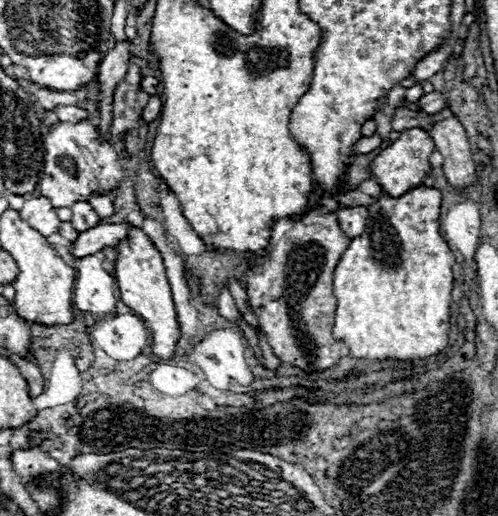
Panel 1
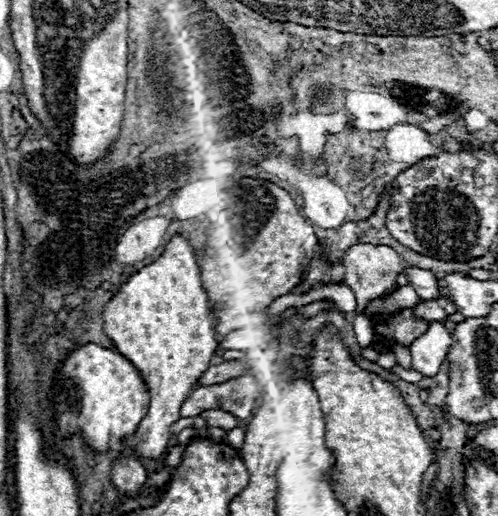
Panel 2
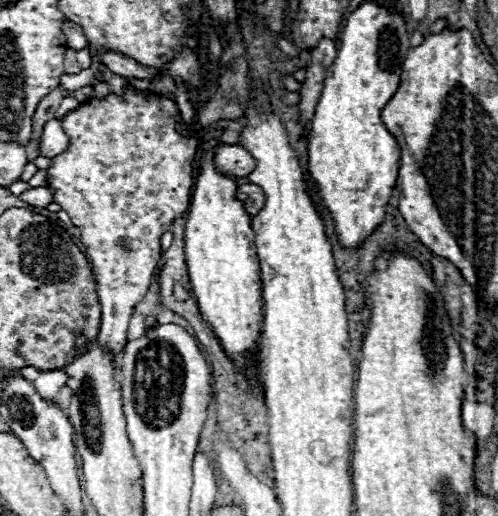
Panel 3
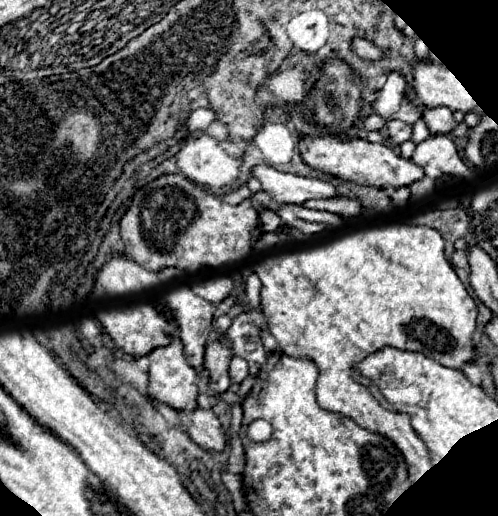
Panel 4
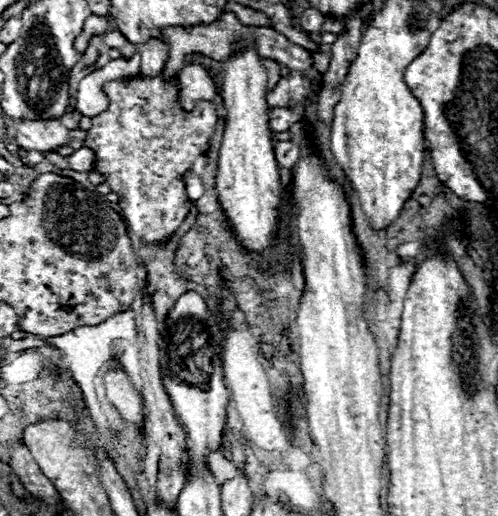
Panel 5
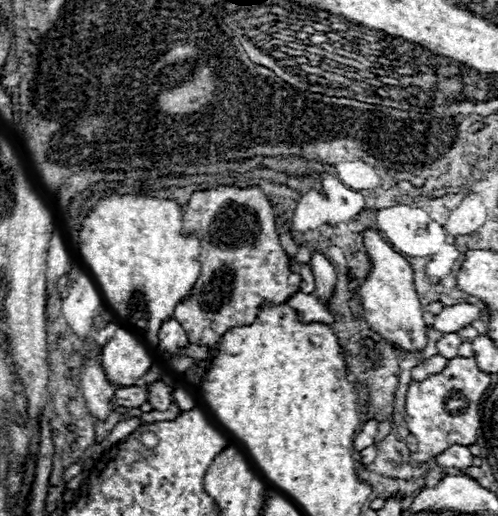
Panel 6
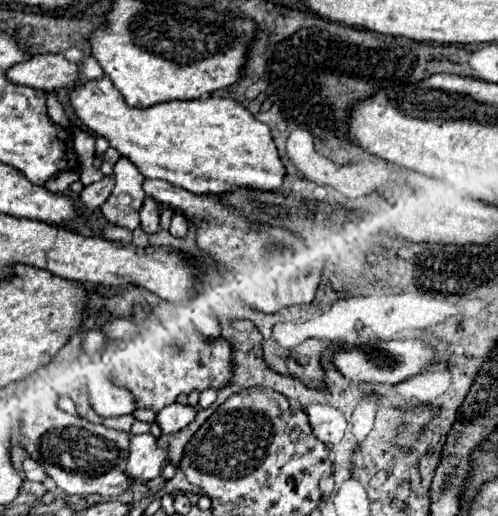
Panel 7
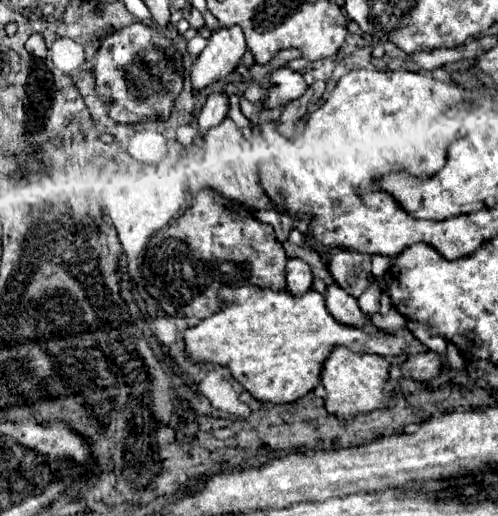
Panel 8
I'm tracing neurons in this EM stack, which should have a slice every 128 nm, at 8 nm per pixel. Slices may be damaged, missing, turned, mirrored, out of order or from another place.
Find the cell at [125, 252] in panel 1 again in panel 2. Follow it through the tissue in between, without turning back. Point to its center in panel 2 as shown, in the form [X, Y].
[471, 298]

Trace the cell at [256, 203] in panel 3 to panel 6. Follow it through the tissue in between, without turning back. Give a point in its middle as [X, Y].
[171, 336]

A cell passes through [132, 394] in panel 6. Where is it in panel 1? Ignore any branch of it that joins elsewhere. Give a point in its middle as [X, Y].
[434, 103]

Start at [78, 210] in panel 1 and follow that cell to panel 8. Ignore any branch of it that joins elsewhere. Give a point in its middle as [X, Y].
[194, 17]

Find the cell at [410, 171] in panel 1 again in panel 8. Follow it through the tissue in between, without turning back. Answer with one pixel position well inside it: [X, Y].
[352, 384]

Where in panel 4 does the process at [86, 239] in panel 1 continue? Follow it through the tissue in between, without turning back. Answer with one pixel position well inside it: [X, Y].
[390, 97]

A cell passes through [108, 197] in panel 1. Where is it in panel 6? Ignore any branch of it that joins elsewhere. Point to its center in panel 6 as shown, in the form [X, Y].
[421, 370]

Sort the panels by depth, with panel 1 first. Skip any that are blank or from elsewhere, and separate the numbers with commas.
1, 6, 4, 8, 2, 7, 5, 3

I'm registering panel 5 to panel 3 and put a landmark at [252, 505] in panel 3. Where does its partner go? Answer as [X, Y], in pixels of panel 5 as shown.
[281, 463]

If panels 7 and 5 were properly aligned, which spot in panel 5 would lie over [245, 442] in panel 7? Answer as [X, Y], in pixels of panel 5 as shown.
[88, 243]

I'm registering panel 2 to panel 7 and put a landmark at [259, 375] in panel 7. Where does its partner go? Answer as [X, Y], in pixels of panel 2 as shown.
[379, 223]

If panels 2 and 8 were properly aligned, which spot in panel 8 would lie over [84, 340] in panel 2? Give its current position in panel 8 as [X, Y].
[315, 418]

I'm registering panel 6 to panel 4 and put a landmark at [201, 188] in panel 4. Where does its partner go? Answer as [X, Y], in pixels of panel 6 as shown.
[282, 243]

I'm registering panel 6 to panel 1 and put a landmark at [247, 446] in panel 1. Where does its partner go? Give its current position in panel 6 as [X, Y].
[300, 97]

